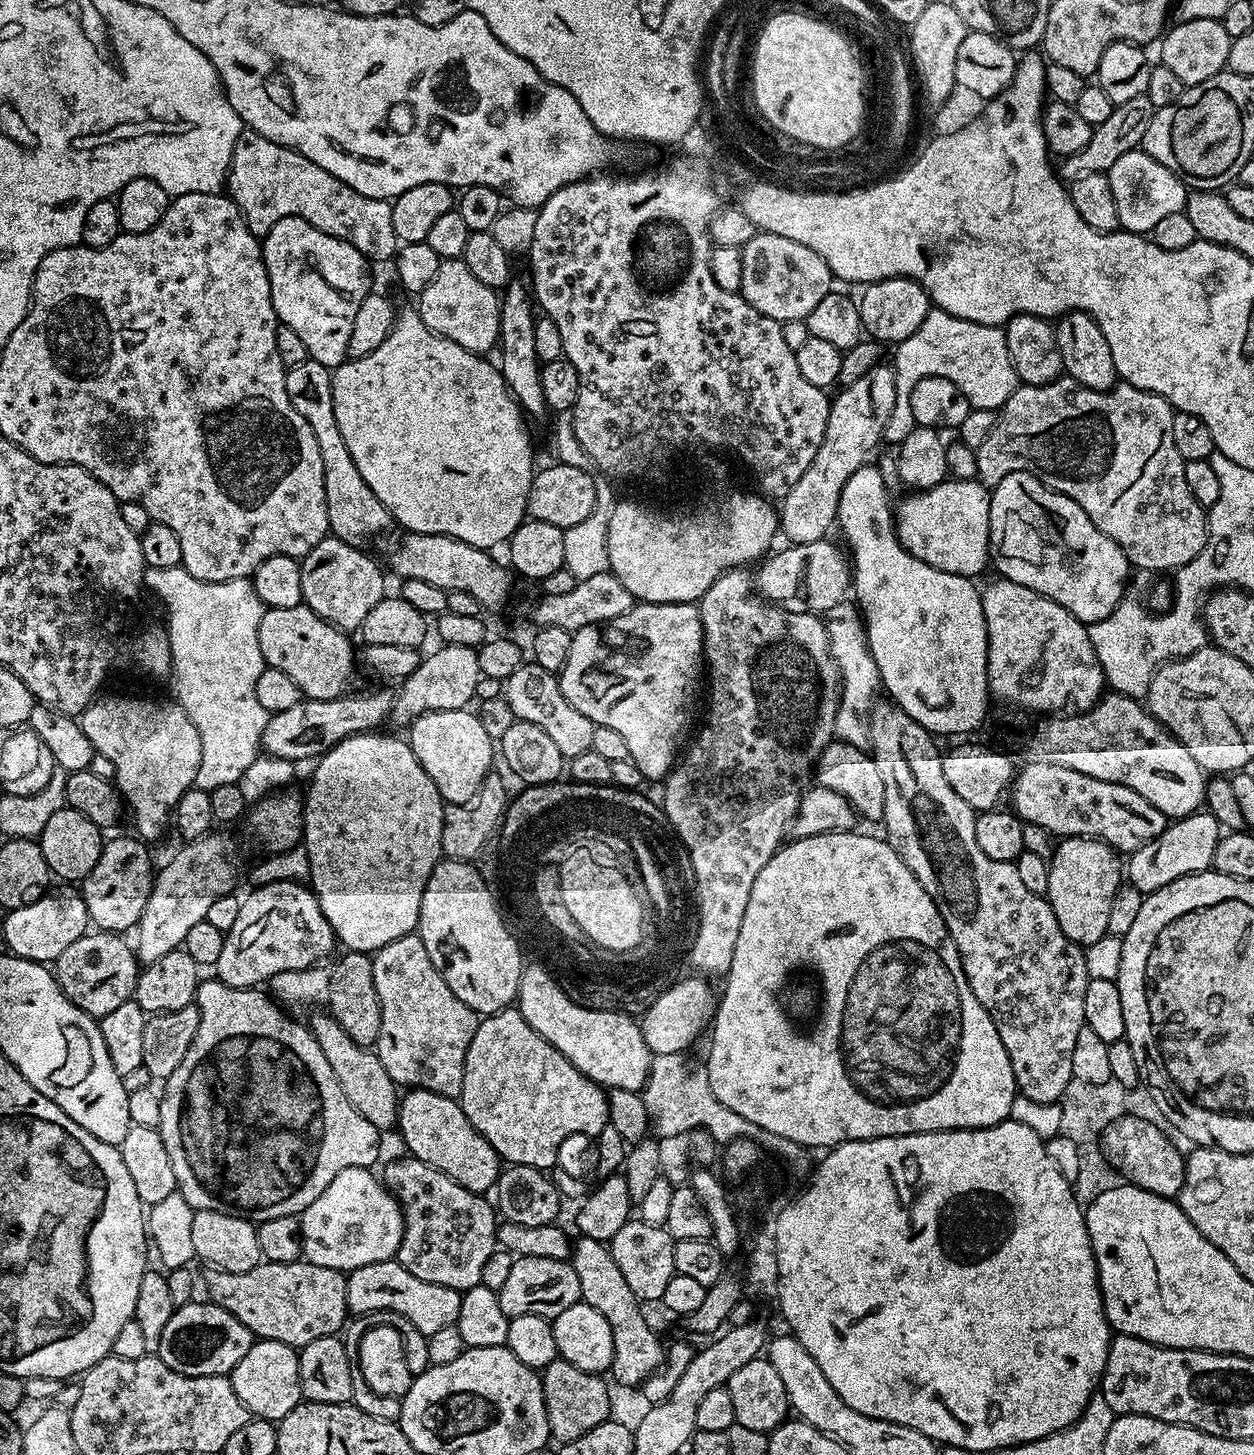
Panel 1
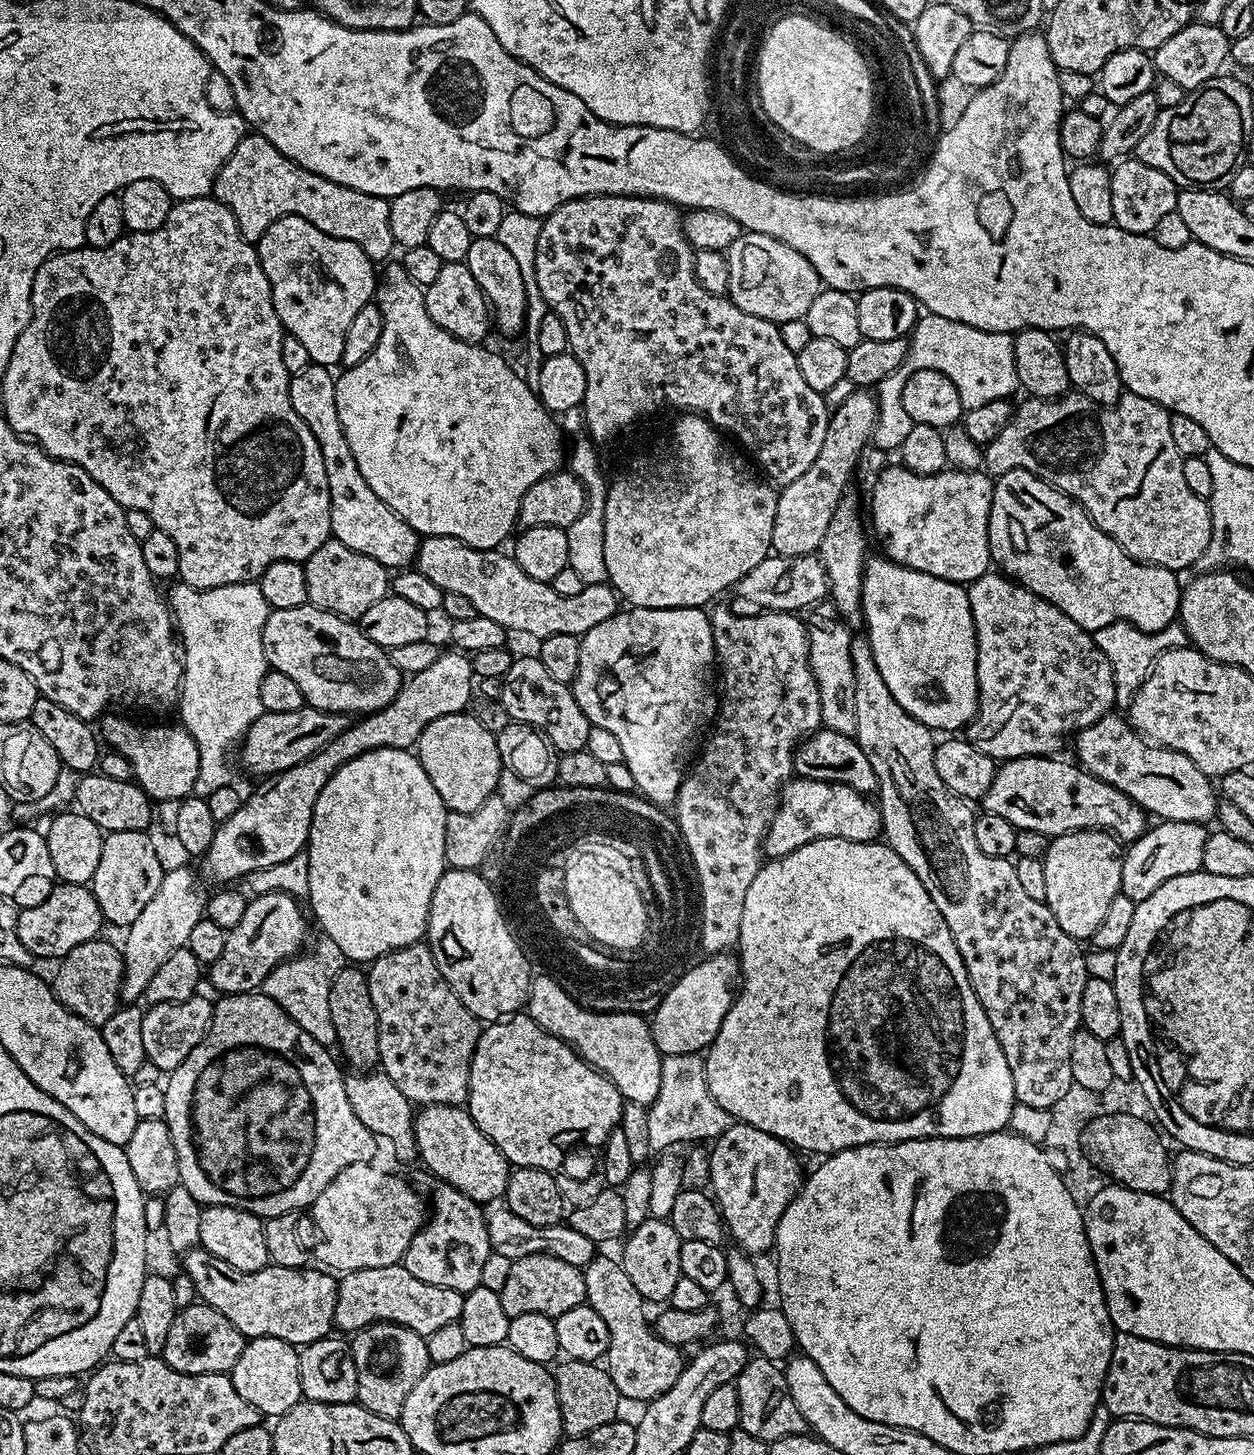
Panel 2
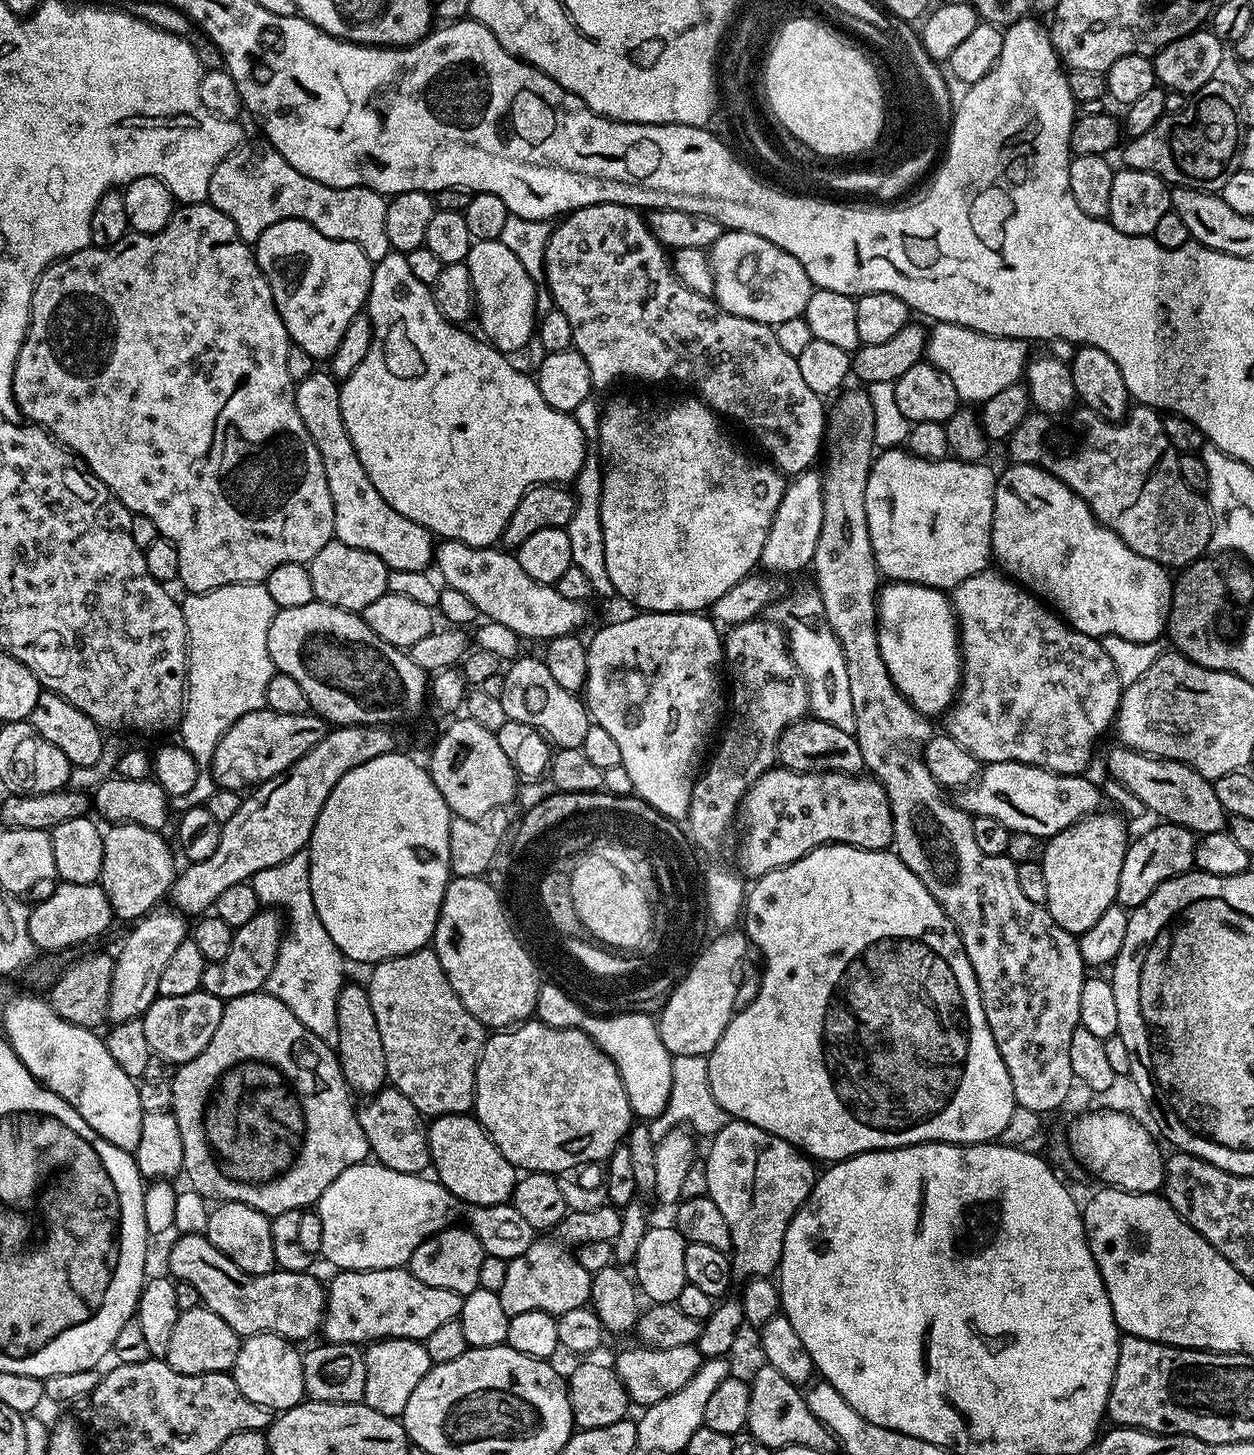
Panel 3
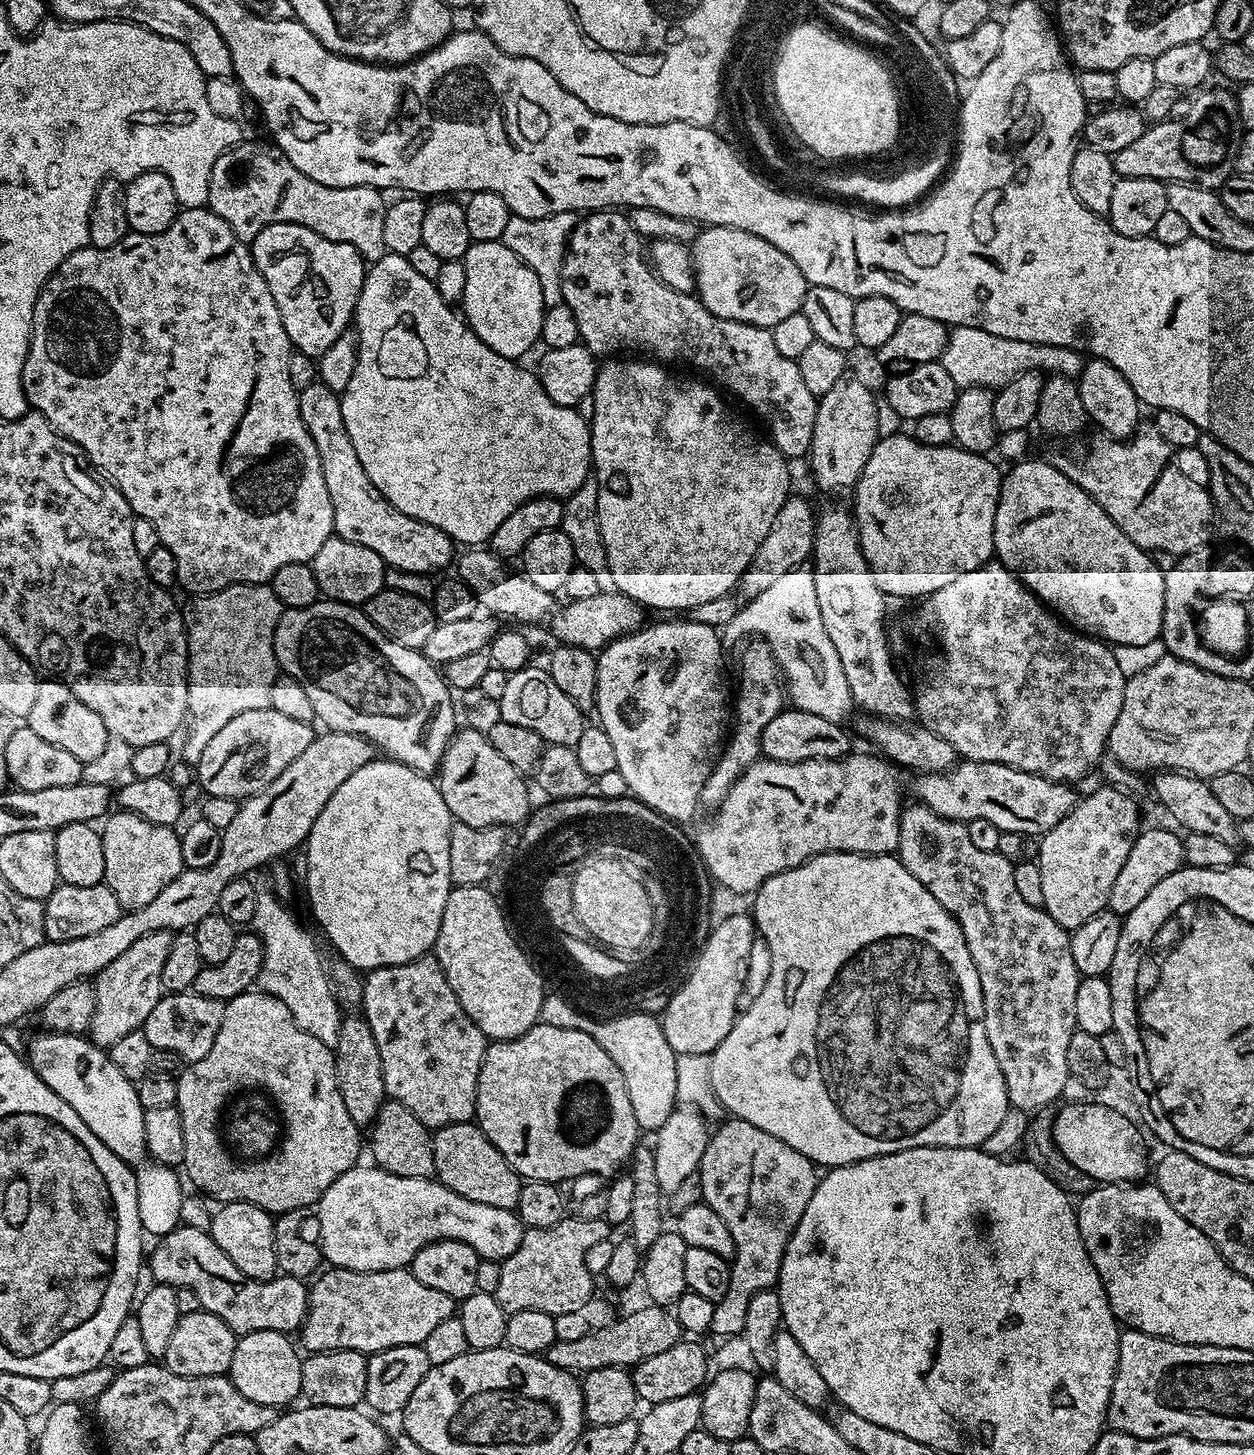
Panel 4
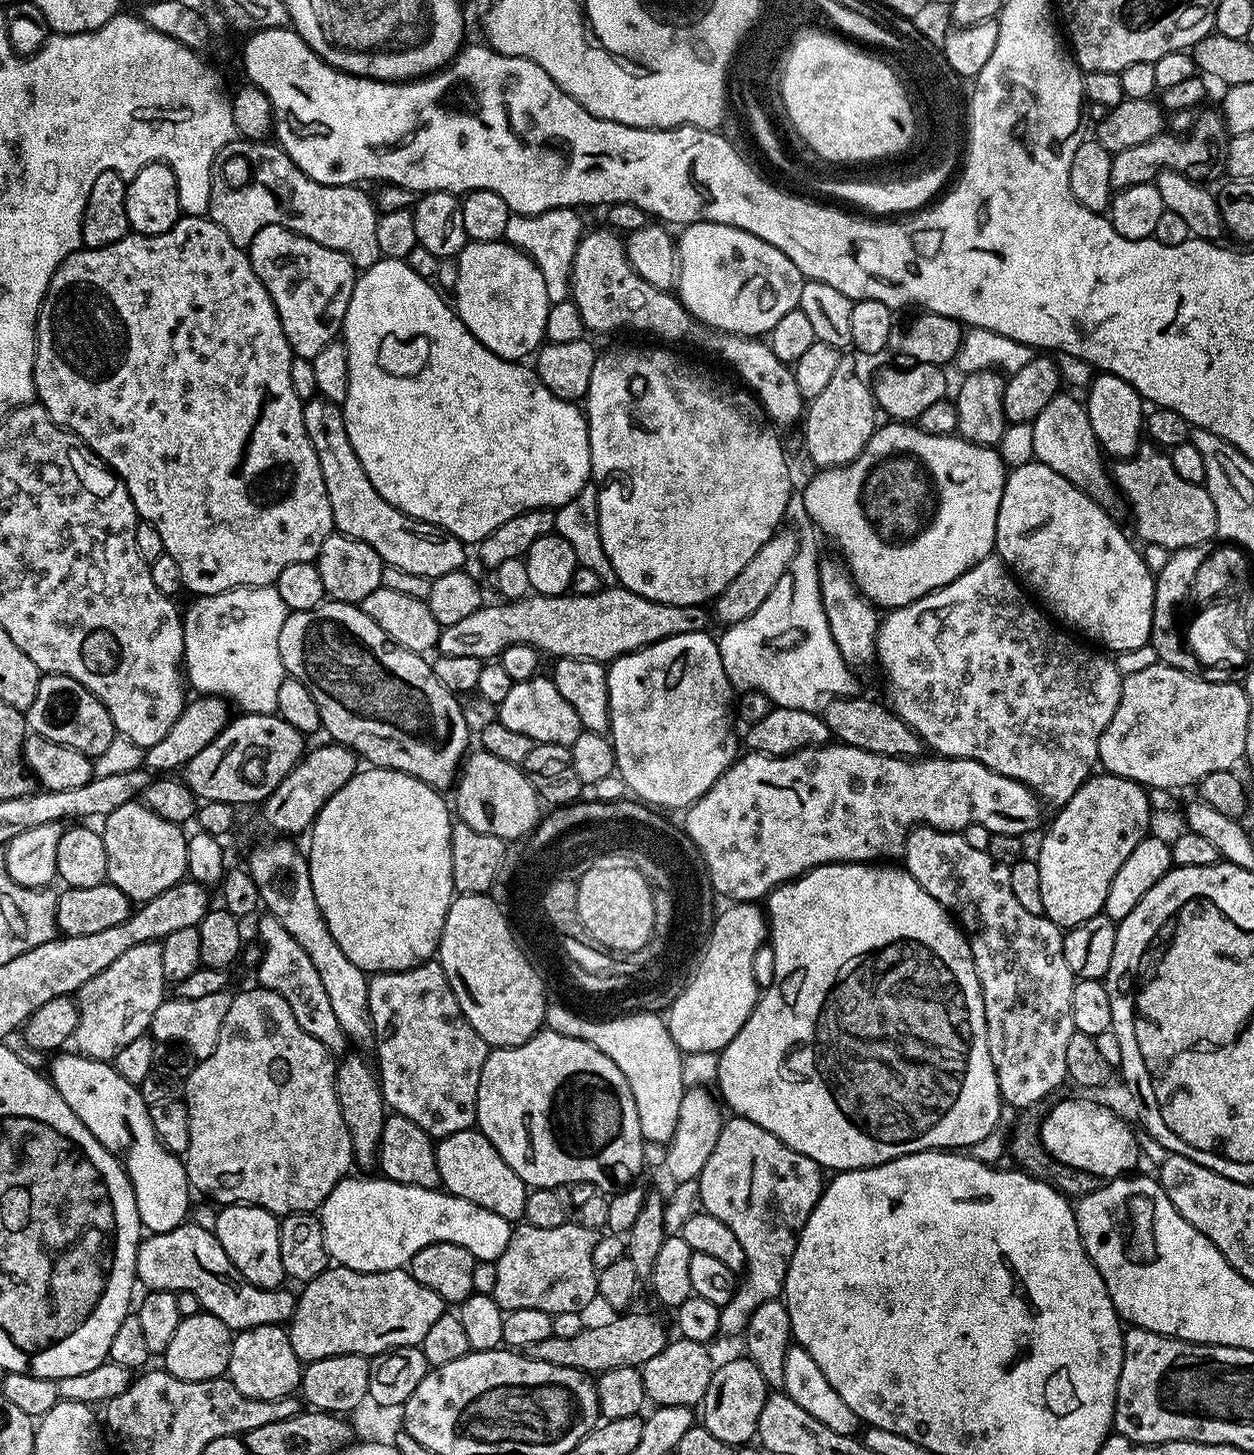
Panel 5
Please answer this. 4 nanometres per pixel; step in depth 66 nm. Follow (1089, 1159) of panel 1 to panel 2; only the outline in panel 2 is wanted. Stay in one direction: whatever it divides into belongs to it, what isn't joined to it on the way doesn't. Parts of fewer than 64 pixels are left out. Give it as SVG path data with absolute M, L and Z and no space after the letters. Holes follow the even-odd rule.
M1072 1084L1066 1092L1065 1097L1060 1098L1054 1106L1049 1109L1051 1114L1049 1131L1046 1133L1043 1145L1050 1149L1064 1148L1068 1156L1069 1168L1062 1173L1063 1184L1069 1191L1070 1198L1074 1199L1079 1208L1084 1209L1094 1200L1095 1195L1100 1194L1108 1186L1107 1176L1100 1168L1090 1162L1080 1145L1080 1137L1085 1125L1099 1115L1099 1095L1086 1089L1084 1086Z

